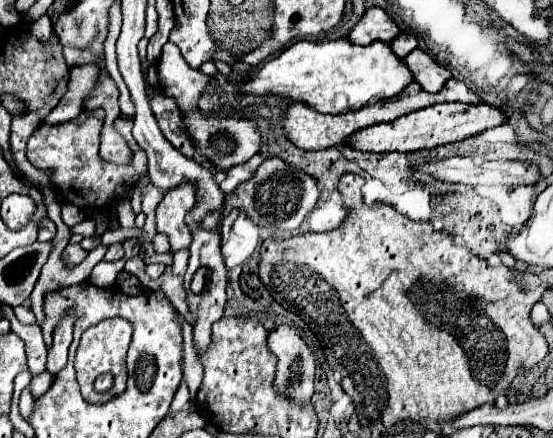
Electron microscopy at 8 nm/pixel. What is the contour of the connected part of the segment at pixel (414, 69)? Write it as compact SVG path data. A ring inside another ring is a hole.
M410 52L406 58L402 58L402 62L410 68L410 72L414 76L414 82L418 82L420 88L430 92L430 94L438 92L442 88L442 84L452 78L450 70L442 68L426 52Z

